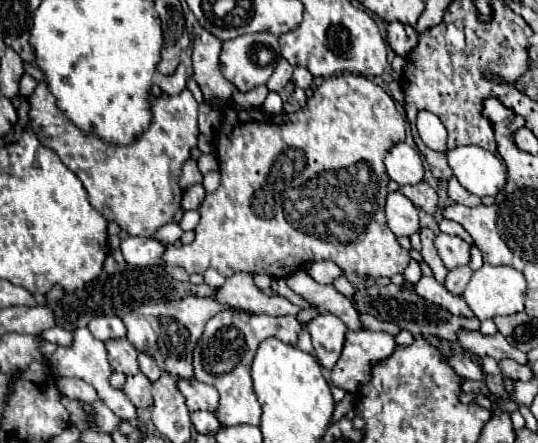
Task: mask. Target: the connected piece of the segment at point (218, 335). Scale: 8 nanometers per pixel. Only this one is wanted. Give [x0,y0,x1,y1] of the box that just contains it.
[194,310,302,426]

